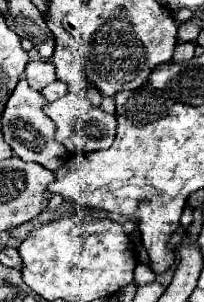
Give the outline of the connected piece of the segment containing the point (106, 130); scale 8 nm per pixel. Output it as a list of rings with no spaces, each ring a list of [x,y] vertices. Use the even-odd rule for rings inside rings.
[[[66,93],[64,97],[44,105],[44,113],[56,123],[56,141],[64,145],[68,151],[88,153],[88,151],[108,149],[112,145],[116,117],[94,107],[82,93]]]

